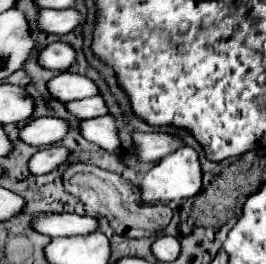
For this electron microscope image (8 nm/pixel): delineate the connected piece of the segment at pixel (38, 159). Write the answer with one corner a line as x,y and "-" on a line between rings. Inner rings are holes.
52,145
36,151
28,161
28,169
32,175
44,175
64,163
68,163
68,151
62,145

